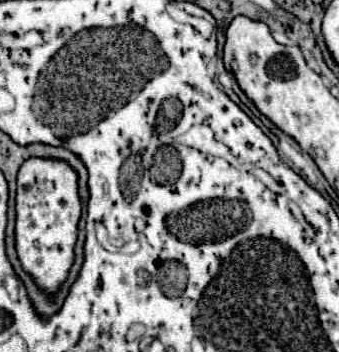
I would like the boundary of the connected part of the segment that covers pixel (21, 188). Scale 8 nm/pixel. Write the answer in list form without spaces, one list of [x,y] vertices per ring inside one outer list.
[[[30,157],[22,163],[16,179],[16,253],[22,269],[44,295],[56,297],[70,273],[80,215],[78,173],[66,161]]]

